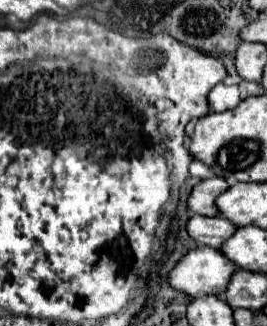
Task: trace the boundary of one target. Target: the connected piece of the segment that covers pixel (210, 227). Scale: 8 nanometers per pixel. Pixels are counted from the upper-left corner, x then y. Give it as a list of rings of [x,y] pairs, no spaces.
[[[192,215],[186,223],[186,231],[196,243],[218,249],[236,231],[236,227],[232,223],[226,223],[222,217]]]

